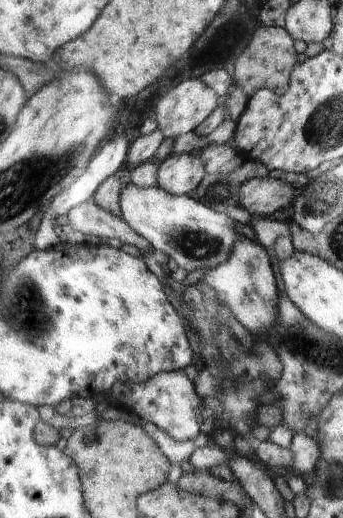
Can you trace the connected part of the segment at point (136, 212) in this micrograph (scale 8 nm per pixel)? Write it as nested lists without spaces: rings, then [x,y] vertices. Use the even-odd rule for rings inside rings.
[[[130,182],[121,193],[121,217],[137,234],[148,239],[157,253],[173,258],[179,268],[191,272],[223,264],[237,245],[237,234],[231,230],[233,220],[203,206],[194,196],[172,195],[161,187],[138,187]]]

